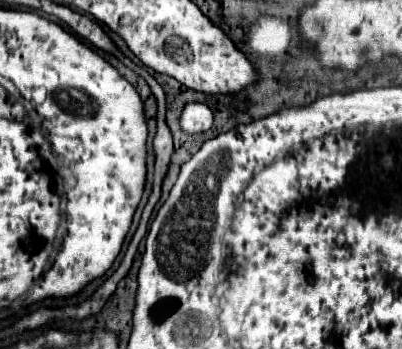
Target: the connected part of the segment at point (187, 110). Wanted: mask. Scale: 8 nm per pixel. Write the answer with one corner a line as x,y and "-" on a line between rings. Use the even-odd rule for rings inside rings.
199,102
185,104
183,110
181,110
179,126
181,126
181,130
183,130
185,134
189,134
189,136
207,132
207,130
213,126
213,112
209,110
209,106
199,104

